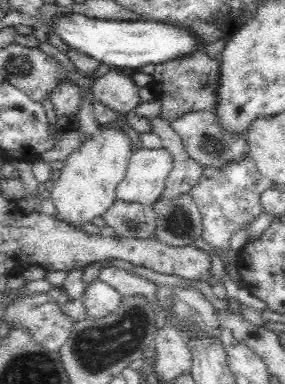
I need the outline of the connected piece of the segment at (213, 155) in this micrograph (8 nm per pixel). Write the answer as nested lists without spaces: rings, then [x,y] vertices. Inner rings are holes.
[[[208,110],[188,111],[182,117],[168,121],[168,125],[178,134],[187,154],[200,164],[221,166],[232,160],[239,160],[244,154],[248,154],[249,146],[245,136],[237,137],[224,133],[217,125],[213,112]]]

